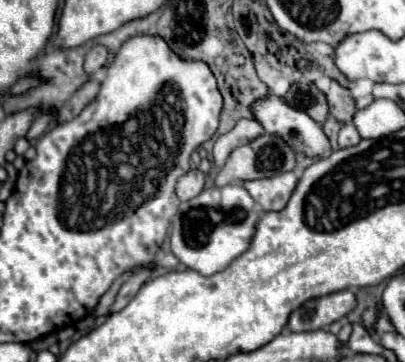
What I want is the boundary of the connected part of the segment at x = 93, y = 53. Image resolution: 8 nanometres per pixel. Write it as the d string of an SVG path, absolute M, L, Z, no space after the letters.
M94 46L88 54L86 54L86 60L84 60L84 68L88 74L94 74L96 70L100 70L106 62L108 62L108 48L106 46Z

